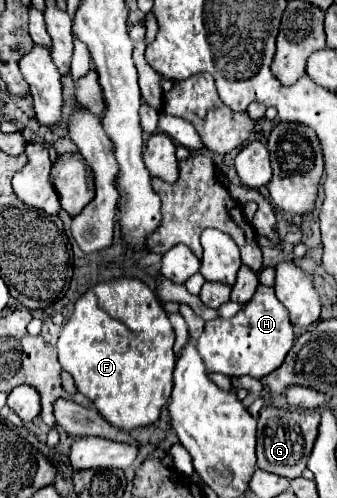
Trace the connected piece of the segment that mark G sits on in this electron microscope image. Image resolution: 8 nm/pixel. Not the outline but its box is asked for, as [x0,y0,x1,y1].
[256,406,320,480]

